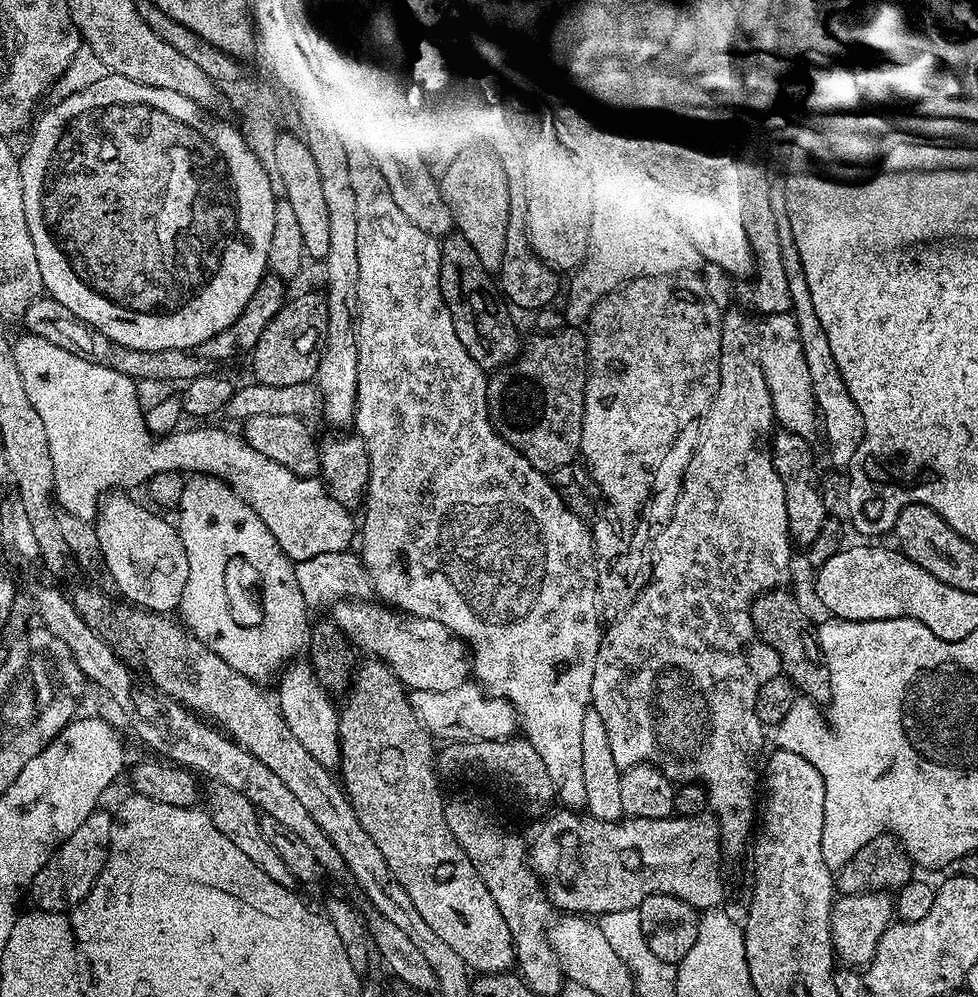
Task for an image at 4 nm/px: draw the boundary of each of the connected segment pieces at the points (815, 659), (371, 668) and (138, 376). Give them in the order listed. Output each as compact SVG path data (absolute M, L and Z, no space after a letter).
M784 590L765 592L752 606L752 621L756 627L756 635L778 654L780 671L796 687L797 693L805 701L817 706L827 705L832 699L830 670L820 652L817 633L814 628L812 632L807 618L800 613L799 606Z
M368 658L355 669L343 700L344 705L341 703L338 708L338 776L354 814L358 814L358 822L362 822L362 830L374 838L378 850L382 850L382 858L386 858L386 866L390 866L390 874L394 874L402 890L410 894L410 902L414 902L418 914L422 914L426 926L430 926L473 973L509 971L516 964L510 926L506 926L506 918L502 918L502 910L498 910L494 898L490 898L486 882L478 878L478 870L474 870L470 858L466 858L462 846L458 846L454 834L450 834L450 826L446 826L446 796L440 793L438 752L435 747L432 749L433 737L414 714L404 685L381 660Z
M37 298L29 305L22 317L31 335L42 338L54 346L62 346L62 350L70 350L78 358L86 358L86 362L94 362L94 366L106 366L106 370L118 370L118 374L126 374L132 380L143 382L153 380L156 384L164 384L169 380L177 386L183 385L189 380L199 376L209 375L209 361L203 360L195 351L186 348L175 348L174 350L134 350L130 346L122 346L106 334L102 334L97 328L83 324L78 317L66 310L56 300L51 298Z

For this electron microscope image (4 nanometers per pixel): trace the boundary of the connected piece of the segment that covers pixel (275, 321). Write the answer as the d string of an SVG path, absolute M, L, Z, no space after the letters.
M304 292L289 299L274 314L270 326L262 330L262 338L250 353L255 383L266 386L298 386L313 379L320 365L320 355L324 352L326 338L326 295L320 292Z

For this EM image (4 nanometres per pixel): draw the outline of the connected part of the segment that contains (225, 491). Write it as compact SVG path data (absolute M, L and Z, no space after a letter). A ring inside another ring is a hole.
M196 474L185 479L182 498L178 505L179 512L178 531L182 538L182 546L186 550L186 562L188 563L186 590L182 590L178 609L178 616L181 616L179 619L182 621L183 627L198 642L202 642L214 654L218 654L218 658L222 658L222 662L226 662L226 666L238 670L238 674L242 674L246 679L265 682L264 680L270 679L272 675L273 679L293 657L300 654L295 654L295 652L300 652L303 648L305 651L310 640L310 619L308 620L310 612L302 598L302 590L298 590L294 561L278 546L278 542L270 534L270 530L266 530L266 522L262 522L262 518L258 518L258 514L254 514L254 510L250 510L250 506L246 506L246 502L242 502L242 498L238 498L238 494L234 494L232 487L225 480L218 479L217 476ZM232 554L244 554L246 560L252 562L258 572L266 568L266 572L264 572L266 584L268 584L266 592L270 590L268 592L270 604L266 602L266 606L272 606L272 608L276 606L274 598L278 598L278 596L274 590L278 584L278 590L280 590L278 594L282 594L282 614L266 614L266 620L258 620L252 624L236 622L236 618L232 618L232 614L226 610L230 606L224 602L224 594L220 596L220 592L216 592L216 590L220 590L218 582L222 578L224 564Z

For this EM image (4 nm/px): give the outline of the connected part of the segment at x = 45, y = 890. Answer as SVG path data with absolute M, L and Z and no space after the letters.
M97 810L60 843L60 847L52 853L51 858L38 870L30 885L30 900L42 912L71 912L90 894L94 882L102 874L104 863L108 857L110 846L110 830L112 829L113 813Z

